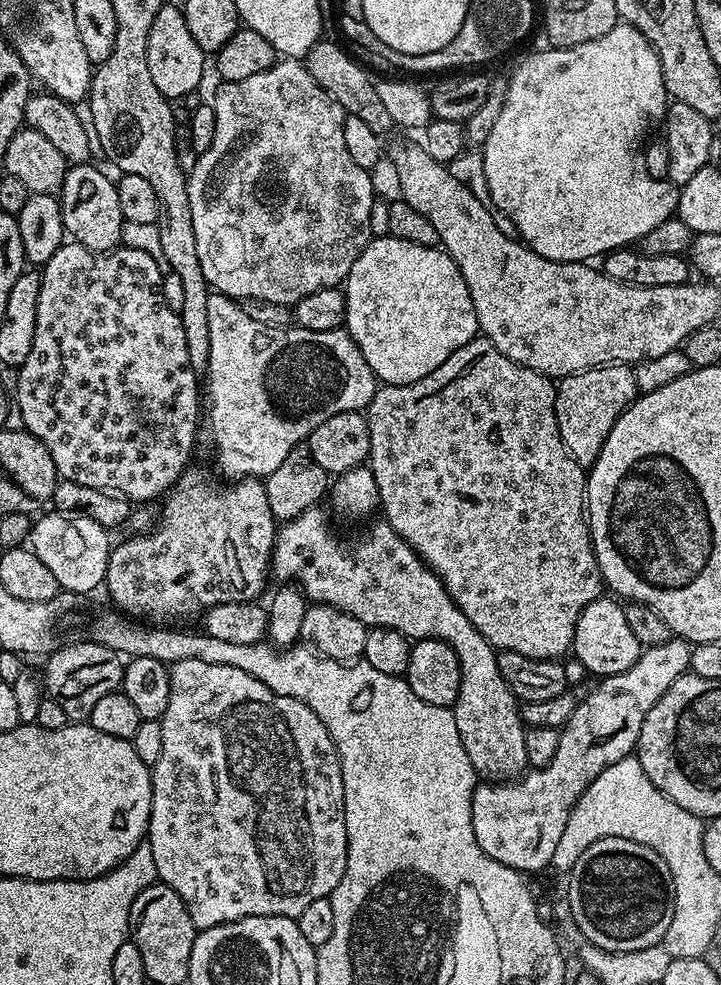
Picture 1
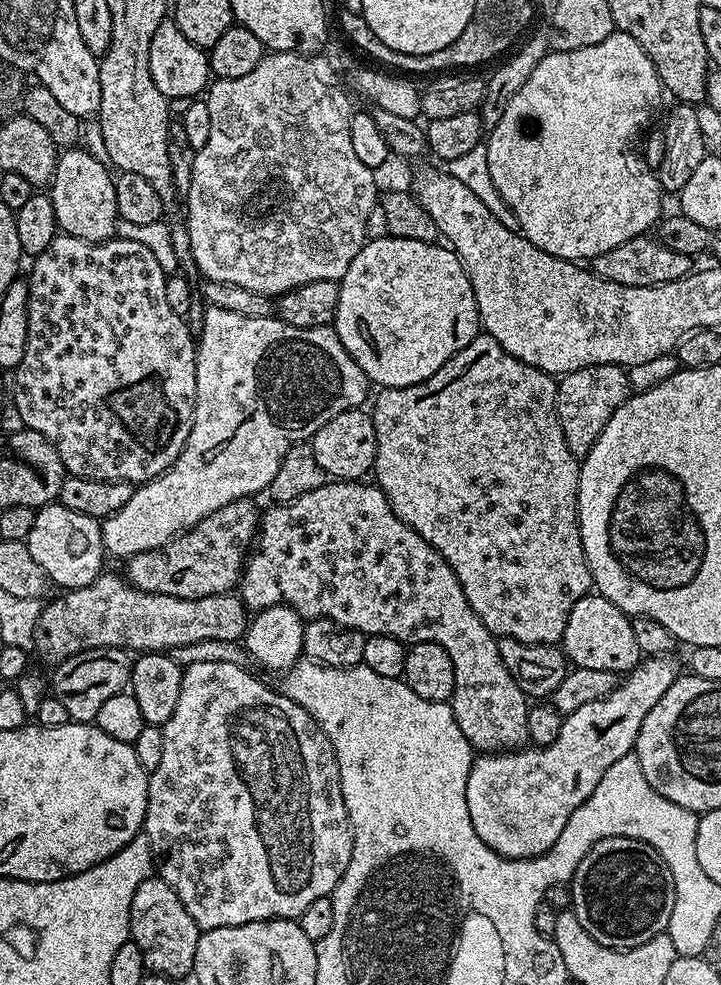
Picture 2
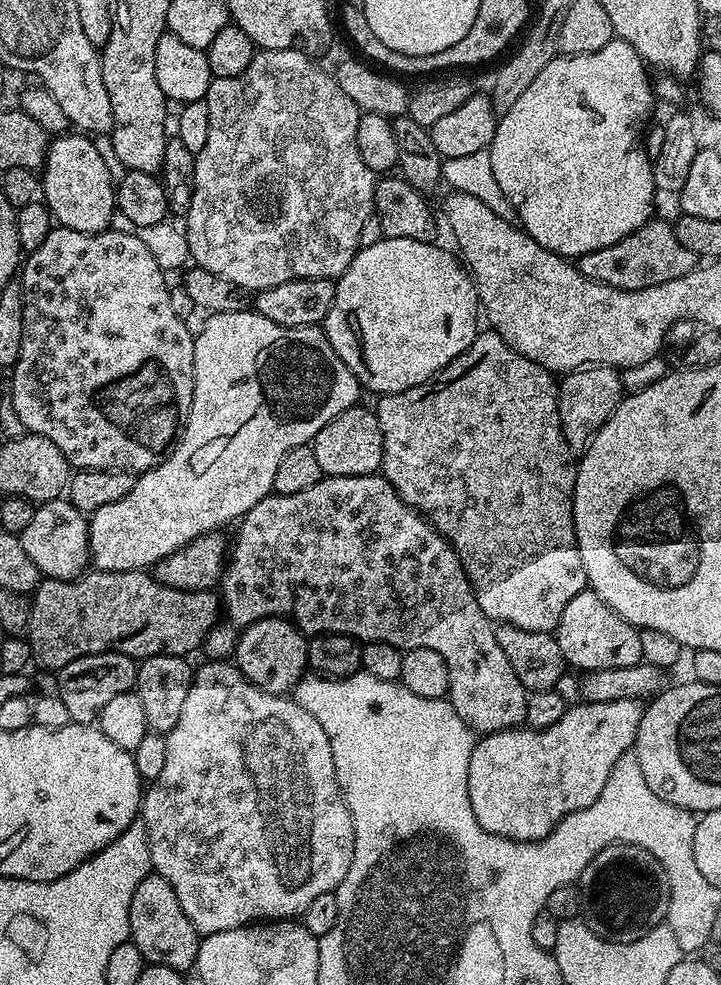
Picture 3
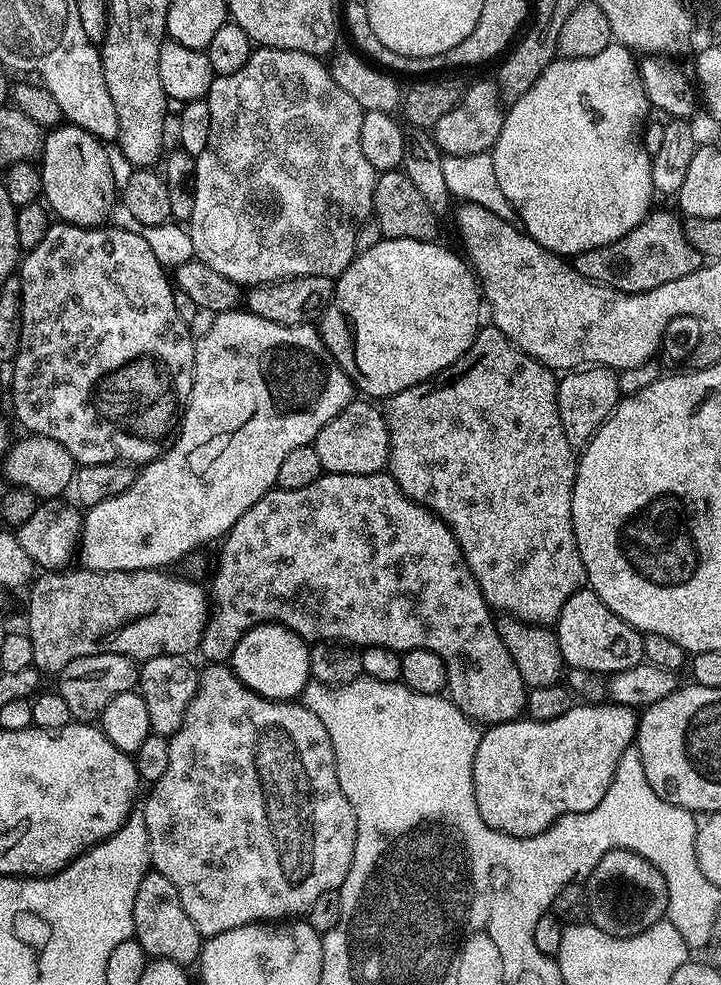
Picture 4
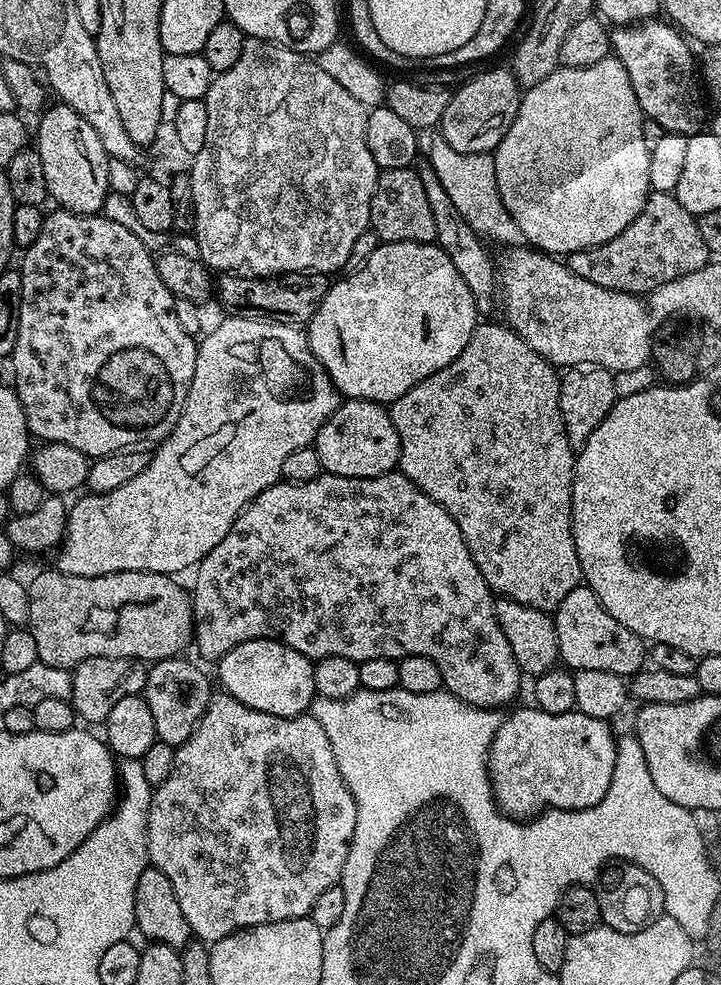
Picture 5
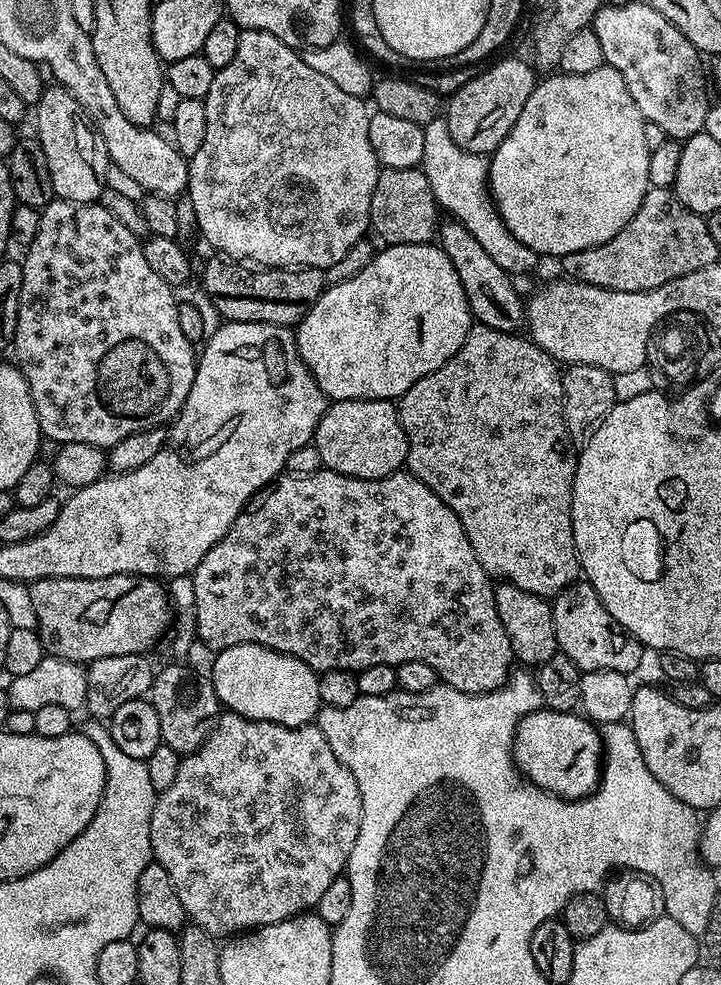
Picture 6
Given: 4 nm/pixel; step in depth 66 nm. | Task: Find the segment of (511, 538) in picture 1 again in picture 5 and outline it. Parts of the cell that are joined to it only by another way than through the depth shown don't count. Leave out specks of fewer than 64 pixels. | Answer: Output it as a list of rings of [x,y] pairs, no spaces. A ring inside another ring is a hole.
[[[477,323],[470,342],[466,342],[466,350],[450,362],[442,370],[430,374],[418,386],[406,390],[402,398],[392,401],[390,405],[394,430],[398,430],[400,439],[399,471],[403,472],[418,490],[422,490],[434,502],[438,502],[458,522],[458,530],[462,530],[462,538],[466,538],[466,546],[478,566],[482,570],[482,578],[486,578],[497,597],[522,602],[524,606],[534,606],[549,614],[555,613],[557,606],[570,594],[570,590],[581,587],[582,577],[578,550],[574,546],[572,533],[572,480],[576,476],[576,457],[570,438],[566,438],[566,426],[562,422],[560,409],[560,376],[557,369],[549,364],[548,359],[538,354],[524,341],[519,334],[512,331],[507,323]]]

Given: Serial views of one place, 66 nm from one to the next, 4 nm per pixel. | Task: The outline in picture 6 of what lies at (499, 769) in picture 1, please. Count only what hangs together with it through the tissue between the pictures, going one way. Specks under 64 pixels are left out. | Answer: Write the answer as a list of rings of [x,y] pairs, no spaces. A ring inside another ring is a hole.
[[[327,470],[305,476],[281,474],[261,492],[256,492],[248,499],[248,505],[240,511],[238,518],[234,518],[230,530],[209,550],[206,558],[198,562],[191,577],[194,582],[196,636],[199,643],[201,640],[212,654],[230,646],[261,644],[270,650],[284,652],[287,656],[306,662],[306,666],[310,666],[317,674],[330,670],[355,674],[366,670],[366,666],[395,666],[404,659],[426,662],[426,666],[431,666],[443,683],[466,694],[498,690],[507,684],[514,668],[510,638],[506,638],[502,618],[498,618],[498,606],[494,606],[494,581],[486,574],[486,570],[482,570],[482,562],[478,562],[458,514],[454,514],[454,510],[450,510],[450,506],[446,506],[446,502],[442,502],[442,498],[438,498],[438,494],[430,490],[430,486],[426,486],[426,482],[407,470],[377,480],[363,480]]]

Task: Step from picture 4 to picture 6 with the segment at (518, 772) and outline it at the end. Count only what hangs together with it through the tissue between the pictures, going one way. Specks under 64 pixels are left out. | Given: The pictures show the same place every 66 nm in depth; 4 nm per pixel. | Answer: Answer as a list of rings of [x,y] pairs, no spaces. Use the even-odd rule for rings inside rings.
[[[537,710],[522,717],[512,743],[512,761],[524,779],[563,800],[580,800],[596,791],[602,775],[600,728],[576,712]]]

